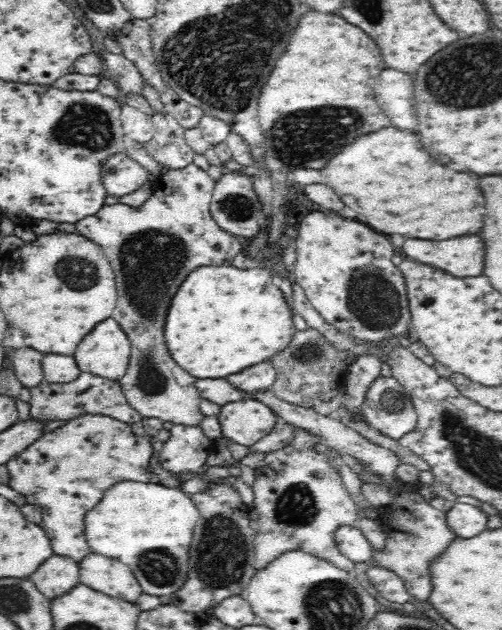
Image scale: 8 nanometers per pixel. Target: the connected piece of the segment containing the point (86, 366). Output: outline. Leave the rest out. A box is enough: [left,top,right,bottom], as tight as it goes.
[74,318,130,380]

